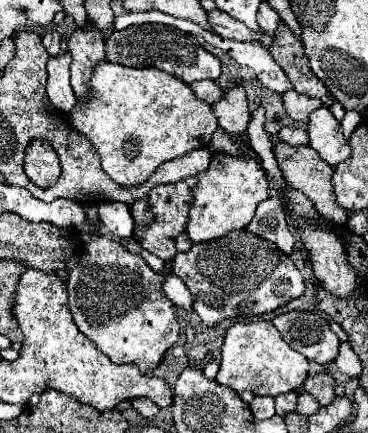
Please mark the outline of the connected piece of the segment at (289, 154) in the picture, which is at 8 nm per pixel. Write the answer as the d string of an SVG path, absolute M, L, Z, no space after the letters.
M278 142L278 144L274 146L274 156L276 156L276 160L278 160L278 166L280 166L282 174L284 174L284 180L286 180L292 188L304 192L304 194L314 202L316 210L318 210L322 216L326 216L326 218L330 218L332 222L338 222L338 224L346 224L346 222L348 222L350 212L342 210L342 208L336 204L336 198L334 198L334 194L332 194L332 182L330 182L330 178L332 178L332 172L334 172L334 170L332 170L332 166L330 166L328 162L324 162L324 160L316 154L314 148L310 148L310 146L288 146L286 142L284 142L284 144Z

